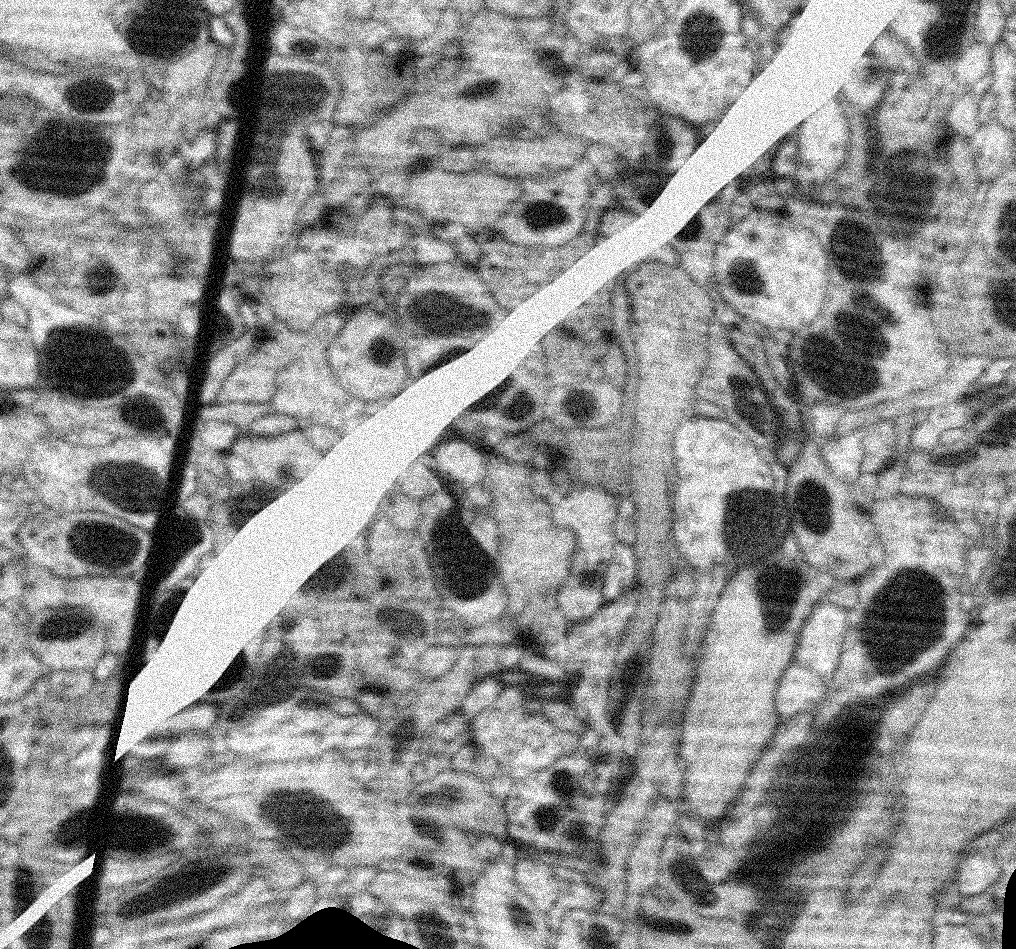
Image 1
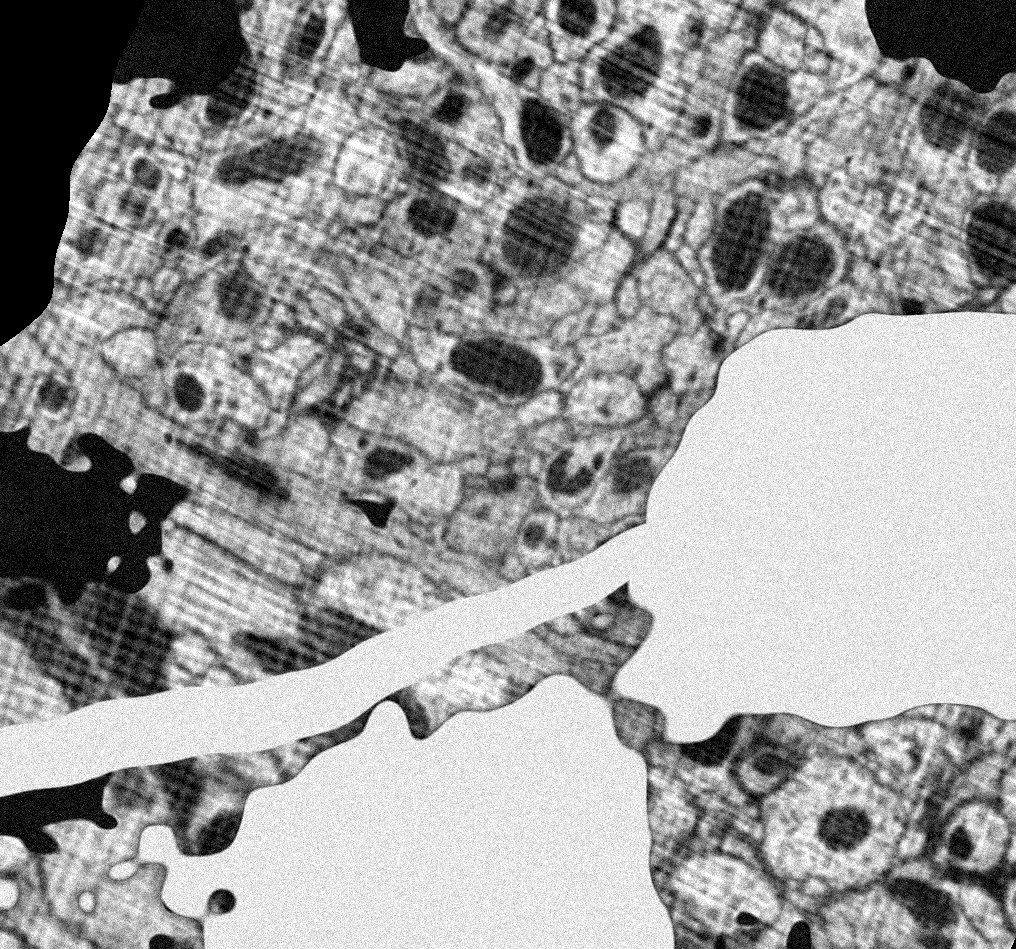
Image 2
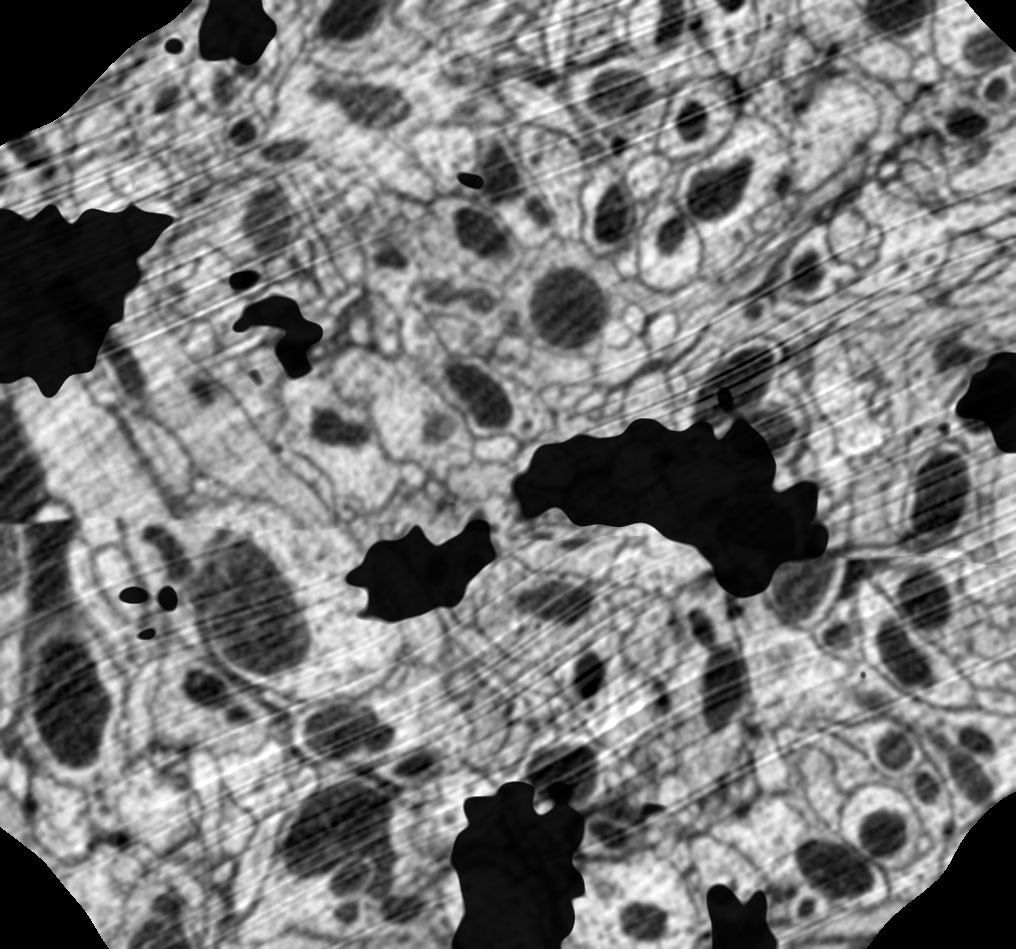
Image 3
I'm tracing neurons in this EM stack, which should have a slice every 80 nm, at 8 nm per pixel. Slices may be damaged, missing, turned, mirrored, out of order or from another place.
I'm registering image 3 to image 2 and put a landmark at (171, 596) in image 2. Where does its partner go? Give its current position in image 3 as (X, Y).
(61, 466)

